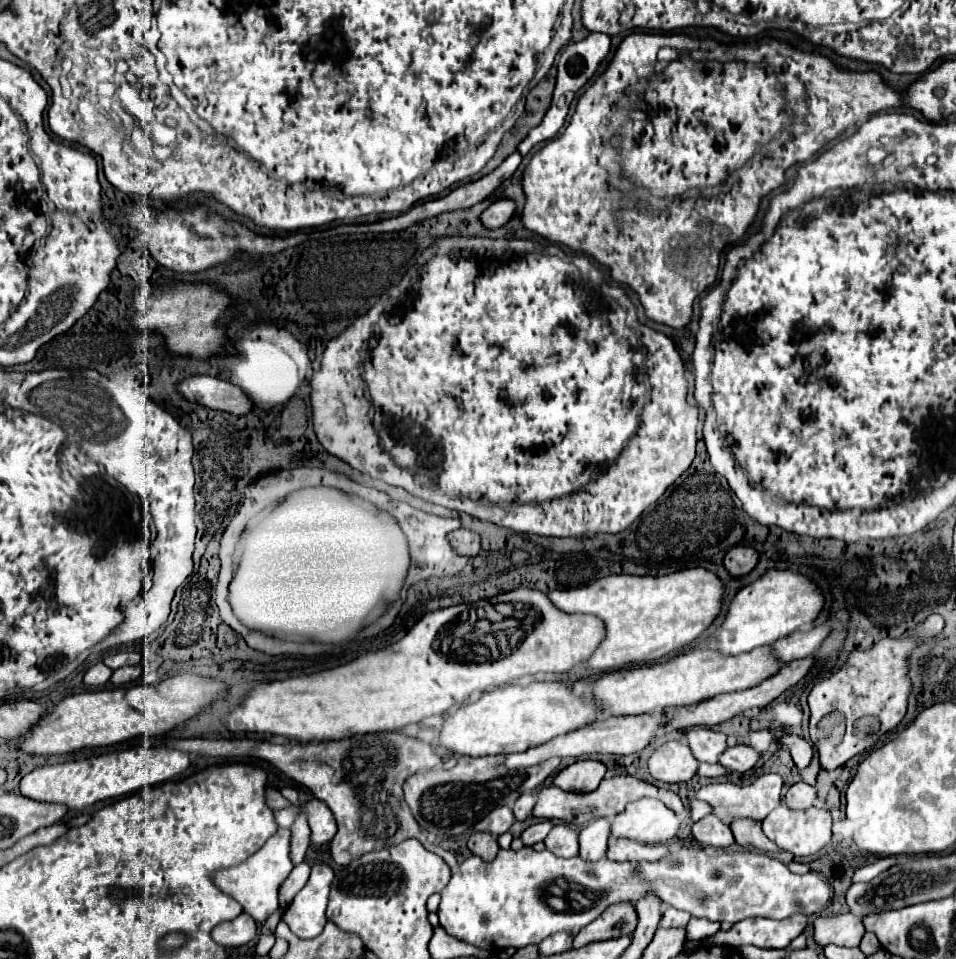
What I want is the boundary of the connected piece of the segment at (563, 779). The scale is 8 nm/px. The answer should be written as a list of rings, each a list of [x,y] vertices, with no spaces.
[[[576,761],[564,767],[554,777],[554,785],[564,791],[588,793],[600,785],[600,781],[604,779],[604,773],[606,773],[606,765],[600,761]]]

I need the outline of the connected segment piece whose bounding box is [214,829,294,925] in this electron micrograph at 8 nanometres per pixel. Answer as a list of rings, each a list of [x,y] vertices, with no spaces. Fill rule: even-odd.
[[[278,829],[278,833],[274,833],[272,839],[268,839],[264,843],[264,847],[260,847],[260,851],[256,851],[252,857],[248,857],[248,861],[234,865],[232,869],[216,871],[214,881],[216,881],[218,889],[222,889],[226,895],[234,897],[242,905],[242,909],[256,923],[262,925],[278,909],[278,889],[284,883],[284,879],[290,875],[292,867],[294,865],[290,861],[290,829]]]

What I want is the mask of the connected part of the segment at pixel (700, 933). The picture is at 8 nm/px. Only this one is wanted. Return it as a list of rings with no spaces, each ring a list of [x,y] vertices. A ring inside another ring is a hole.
[[[692,917],[692,919],[688,921],[688,925],[686,925],[686,937],[688,937],[690,941],[702,941],[702,939],[708,939],[708,937],[716,935],[718,929],[720,929],[720,923]]]

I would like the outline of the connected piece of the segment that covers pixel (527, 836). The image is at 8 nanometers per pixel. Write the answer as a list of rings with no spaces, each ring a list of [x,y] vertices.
[[[548,821],[536,823],[536,825],[530,825],[530,827],[520,835],[520,839],[522,839],[522,843],[524,843],[526,847],[532,847],[534,843],[544,841],[546,835],[550,833],[550,829],[552,829],[552,823],[548,823]]]

